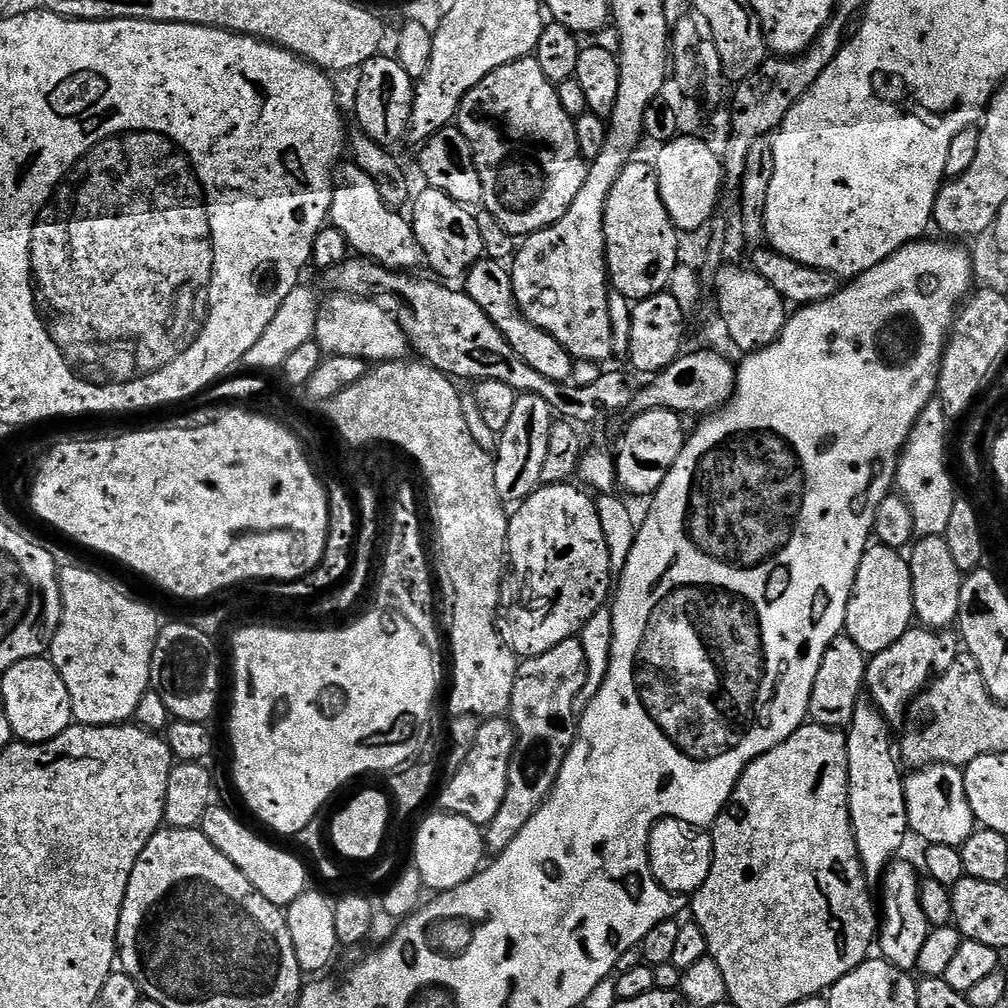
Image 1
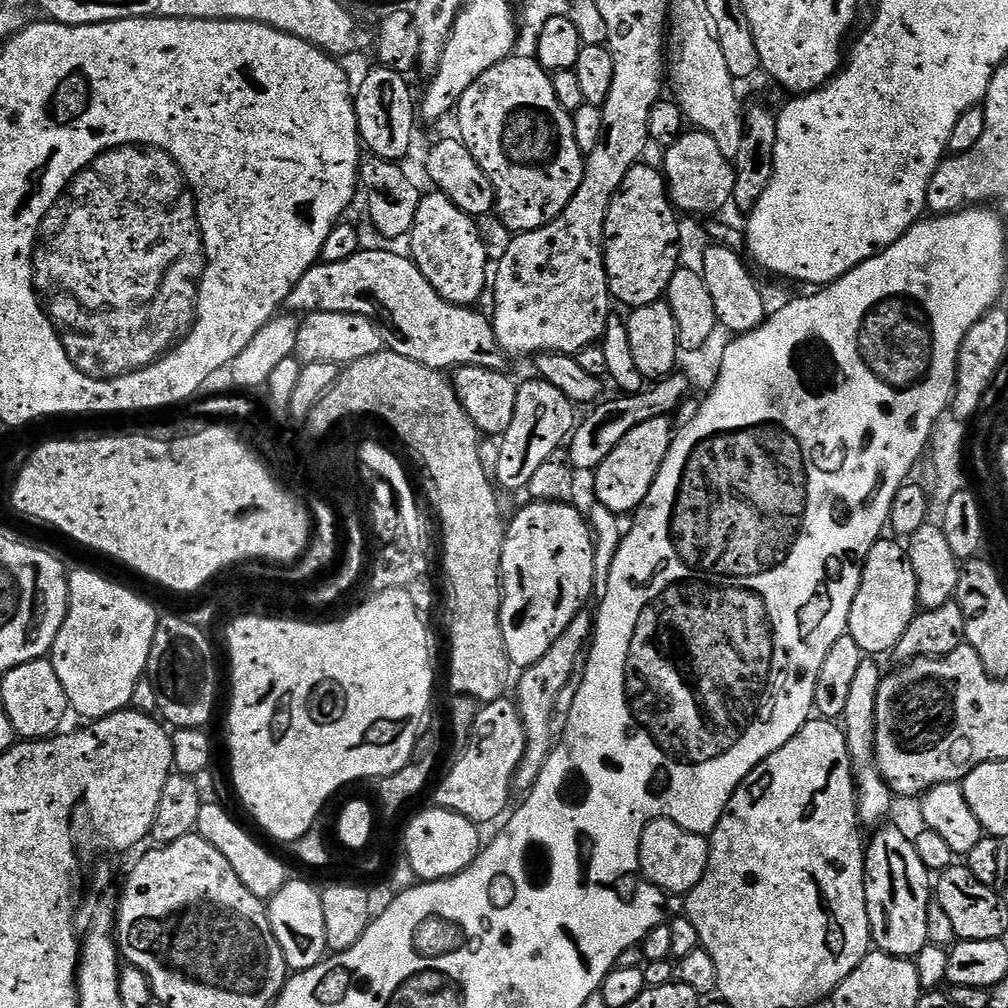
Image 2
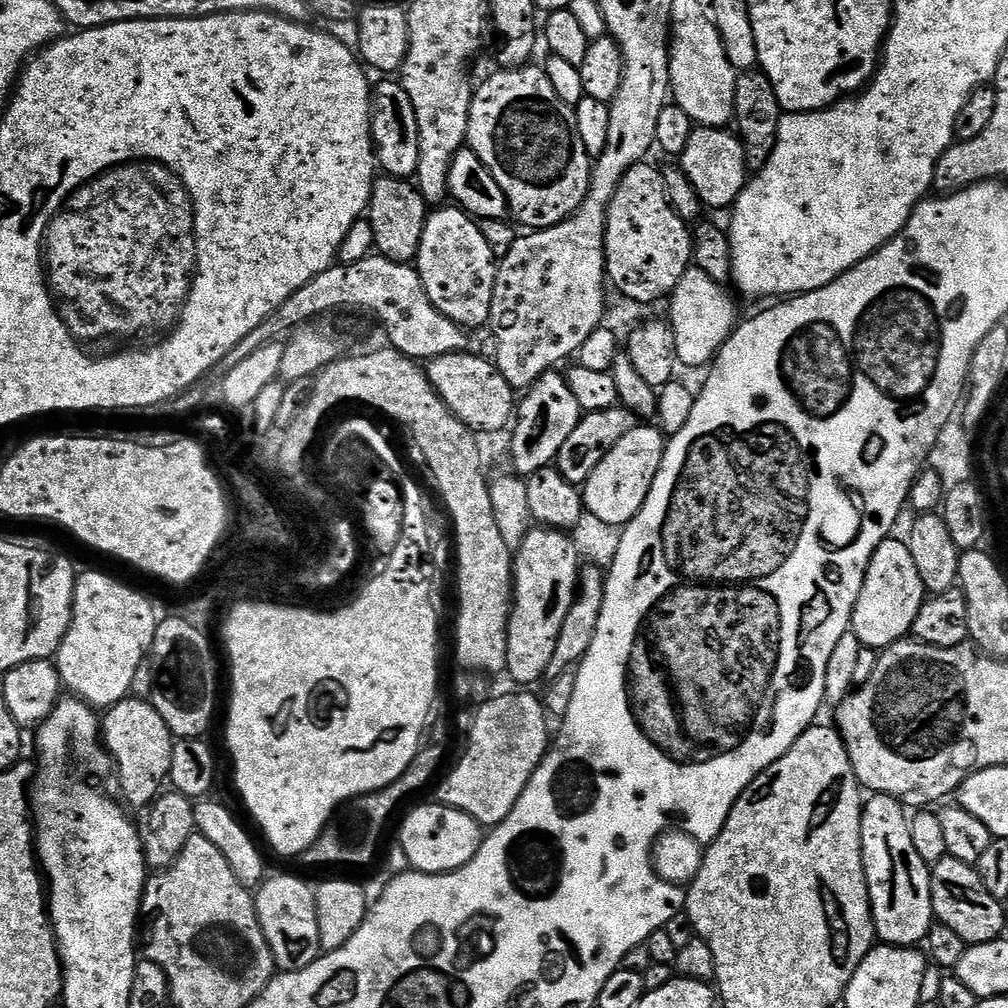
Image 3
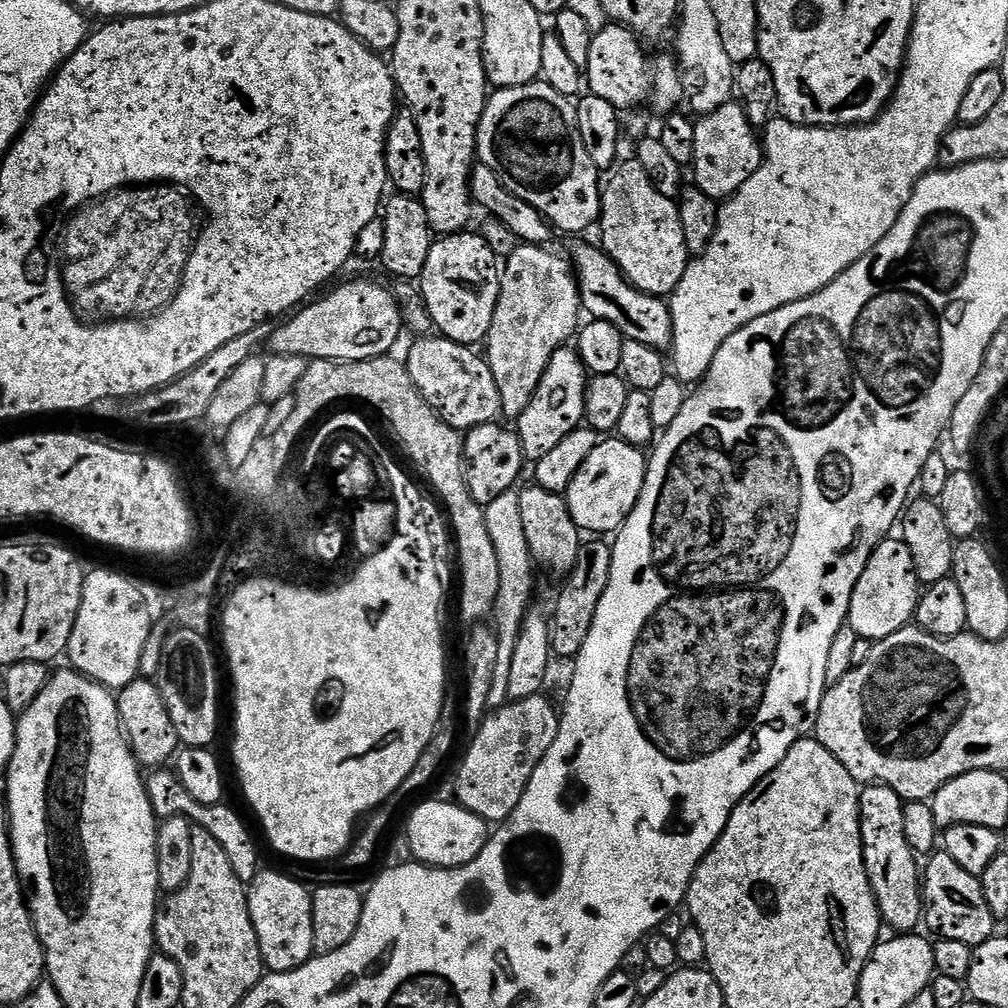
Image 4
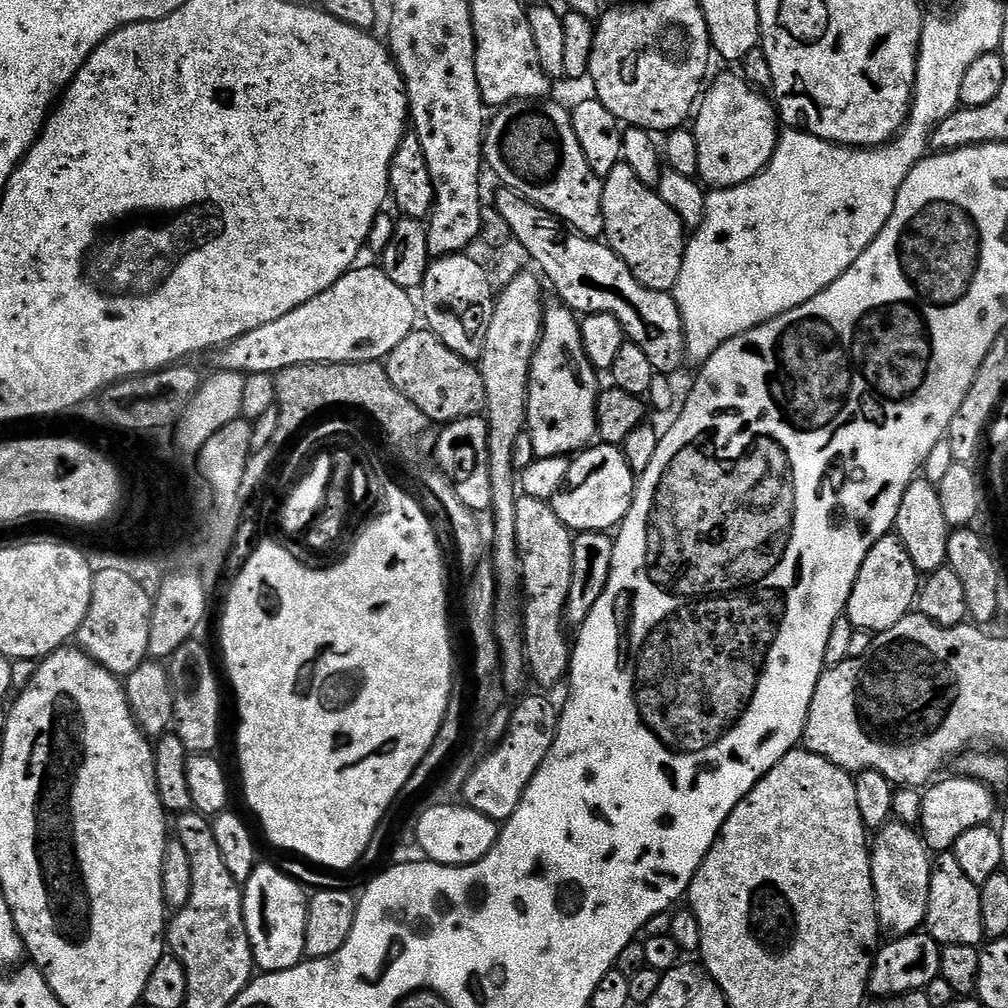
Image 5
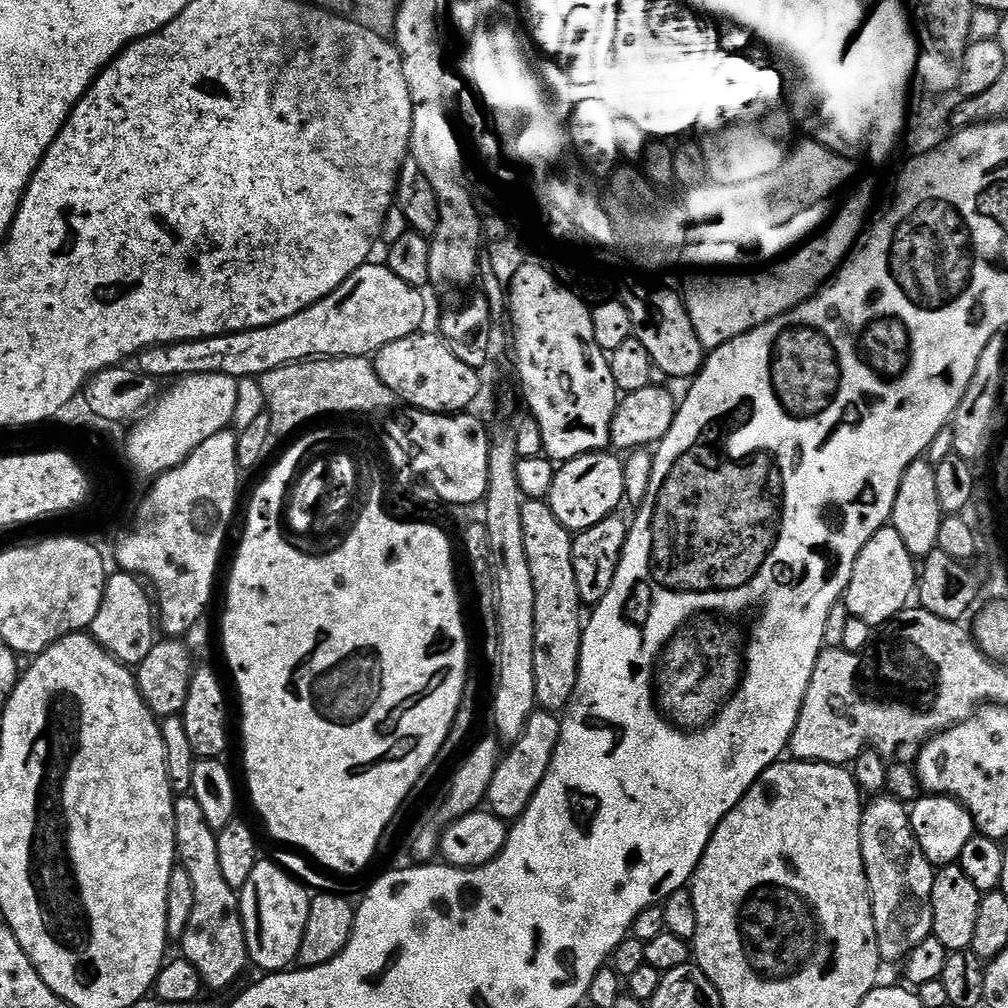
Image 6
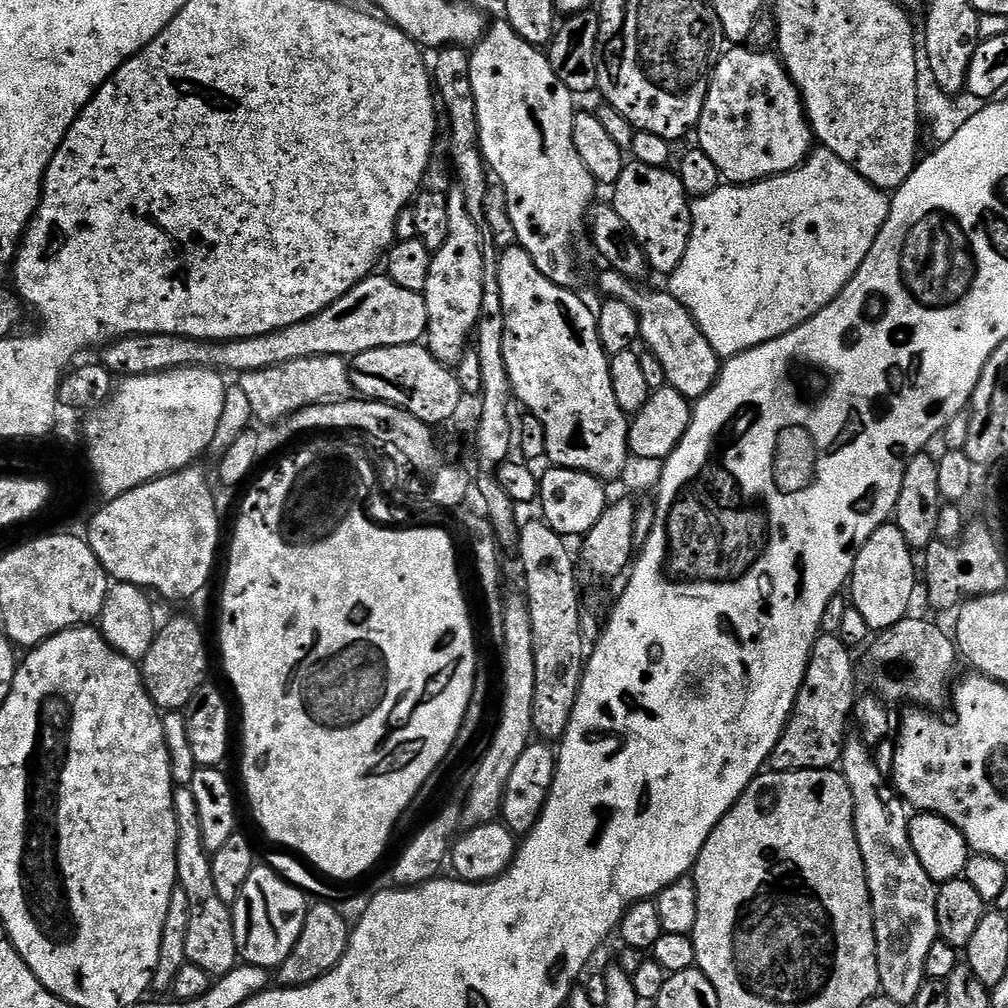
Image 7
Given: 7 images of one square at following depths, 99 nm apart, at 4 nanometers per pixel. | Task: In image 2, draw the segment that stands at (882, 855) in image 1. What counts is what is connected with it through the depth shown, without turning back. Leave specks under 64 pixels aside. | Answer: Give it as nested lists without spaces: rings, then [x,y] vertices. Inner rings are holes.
[[[866,656],[859,663],[857,676],[849,691],[849,701],[846,702],[842,722],[847,734],[847,748],[850,750],[853,772],[857,788],[857,812],[861,823],[875,827],[881,825],[892,808],[894,794],[878,771],[875,764],[876,746],[876,702],[878,686],[883,680],[883,671],[875,661],[875,657]]]

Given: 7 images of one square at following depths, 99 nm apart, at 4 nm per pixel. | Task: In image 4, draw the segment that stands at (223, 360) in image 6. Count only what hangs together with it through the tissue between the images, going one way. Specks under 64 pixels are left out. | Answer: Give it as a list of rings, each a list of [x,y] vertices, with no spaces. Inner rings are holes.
[[[352,280],[333,292],[327,292],[316,298],[321,300],[313,299],[305,303],[291,317],[293,320],[289,324],[284,324],[281,328],[273,327],[270,348],[275,355],[303,356],[309,361],[372,360],[375,356],[387,356],[393,351],[392,347],[400,340],[400,324],[402,328],[402,309],[399,299],[393,293],[391,296],[382,285],[371,284],[368,280]]]

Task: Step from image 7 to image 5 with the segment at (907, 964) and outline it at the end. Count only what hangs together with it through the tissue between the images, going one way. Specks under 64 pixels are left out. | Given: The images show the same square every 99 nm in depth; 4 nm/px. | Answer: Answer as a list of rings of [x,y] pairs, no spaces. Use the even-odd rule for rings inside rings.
[[[888,822],[875,833],[870,851],[876,891],[876,913],[881,929],[892,938],[911,936],[912,933],[921,931],[930,902],[933,857],[928,845],[913,825]]]

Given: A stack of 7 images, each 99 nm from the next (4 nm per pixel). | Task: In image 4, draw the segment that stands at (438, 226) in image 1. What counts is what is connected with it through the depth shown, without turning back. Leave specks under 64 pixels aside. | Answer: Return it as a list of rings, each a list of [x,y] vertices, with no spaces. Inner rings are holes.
[[[465,230],[455,232],[452,236],[433,239],[430,254],[426,258],[426,266],[418,281],[418,291],[424,300],[424,308],[428,311],[428,317],[432,319],[432,328],[439,335],[459,344],[483,345],[488,339],[490,322],[494,322],[494,310],[498,306],[501,271],[498,257],[494,254],[494,250],[490,250],[490,246],[486,246],[479,231]]]

